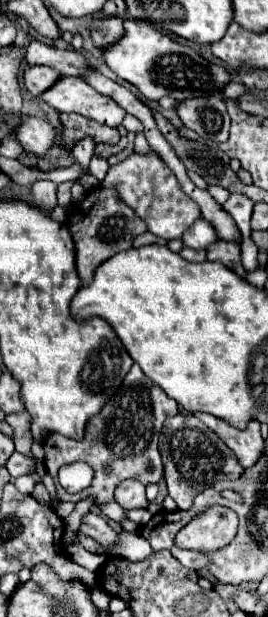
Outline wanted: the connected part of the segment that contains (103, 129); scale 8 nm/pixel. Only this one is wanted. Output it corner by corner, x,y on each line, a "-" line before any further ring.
60,114
60,122
64,124
64,144
68,148
74,146
74,142
78,142
84,136
90,136
96,142
110,142
110,144
116,144
120,140
120,134
116,128
104,126
80,114

